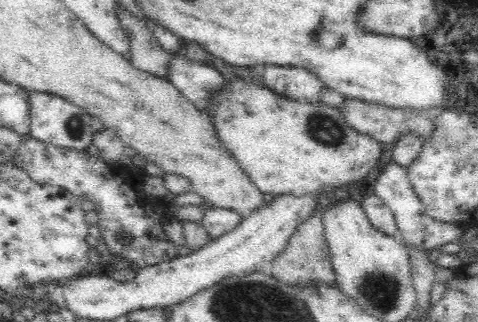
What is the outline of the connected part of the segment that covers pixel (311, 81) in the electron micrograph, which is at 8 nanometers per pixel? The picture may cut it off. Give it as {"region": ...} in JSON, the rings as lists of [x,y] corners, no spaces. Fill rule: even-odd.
{"region":[[[267,64],[261,78],[262,84],[286,98],[300,98],[316,104],[321,102],[320,92],[325,84],[320,77],[306,68]]]}

